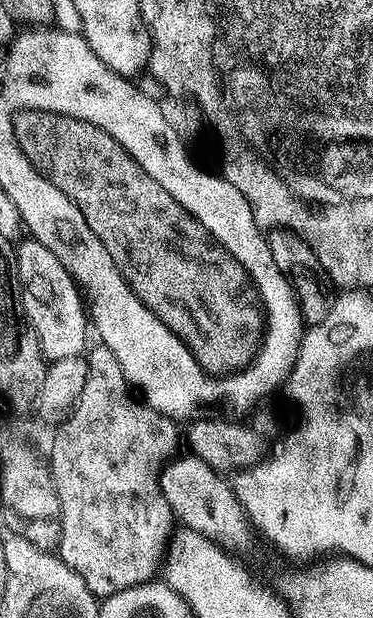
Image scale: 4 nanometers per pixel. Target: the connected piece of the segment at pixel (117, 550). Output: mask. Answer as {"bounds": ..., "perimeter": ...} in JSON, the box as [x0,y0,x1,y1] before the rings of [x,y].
{"bounds":[51,342,179,598],"perimeter":[[[100,342],[94,343],[88,349],[87,359],[89,361],[87,383],[83,385],[83,394],[79,394],[79,402],[73,407],[71,415],[56,429],[57,437],[53,440],[51,471],[53,473],[53,485],[59,494],[59,510],[61,511],[61,542],[59,545],[61,561],[71,570],[75,570],[75,574],[79,574],[79,578],[83,578],[83,582],[87,582],[87,590],[91,590],[93,596],[104,598],[111,594],[119,594],[119,590],[127,590],[131,586],[148,584],[156,577],[153,576],[156,572],[158,575],[159,567],[165,557],[165,550],[175,530],[173,511],[171,506],[167,506],[167,498],[163,498],[161,493],[161,469],[165,467],[170,457],[178,451],[176,448],[179,424],[178,421],[159,414],[154,408],[138,399],[129,379],[123,374],[123,366],[119,366],[119,358],[115,358],[115,354],[107,345]]]}

